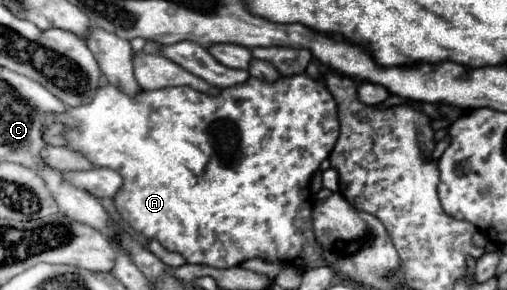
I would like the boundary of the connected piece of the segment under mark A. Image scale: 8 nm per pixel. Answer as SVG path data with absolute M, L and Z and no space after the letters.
M294 75L294 77L280 77L276 83L266 83L260 79L250 77L244 85L228 87L220 95L204 95L200 91L194 91L190 87L168 87L162 91L144 91L136 97L128 97L122 91L118 91L114 85L104 85L96 91L92 103L68 109L62 115L54 117L58 123L66 125L64 137L68 141L68 147L74 151L84 153L96 167L108 167L116 169L124 177L122 191L114 197L116 209L120 217L136 231L142 233L146 239L158 239L164 249L180 253L186 263L196 265L208 265L216 269L230 269L238 267L240 263L248 259L264 259L264 261L284 261L294 263L296 259L304 261L306 269L314 267L328 267L328 261L324 259L322 245L318 243L314 229L312 229L312 193L310 193L310 179L318 171L320 163L330 155L336 139L338 139L338 113L336 113L336 101L330 95L330 91L316 79L308 75Z

